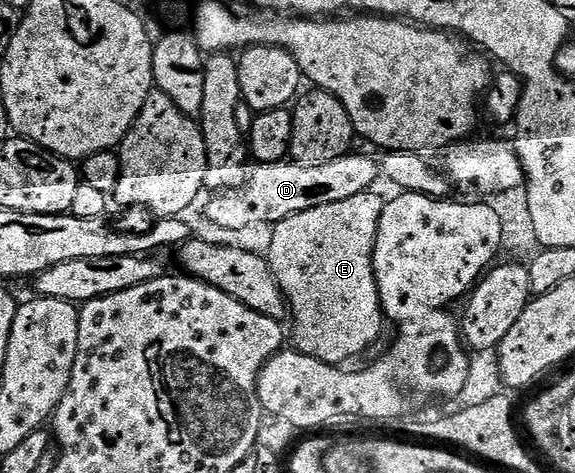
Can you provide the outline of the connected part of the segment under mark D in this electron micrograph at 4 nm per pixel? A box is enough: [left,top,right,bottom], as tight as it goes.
[208,154,382,232]

